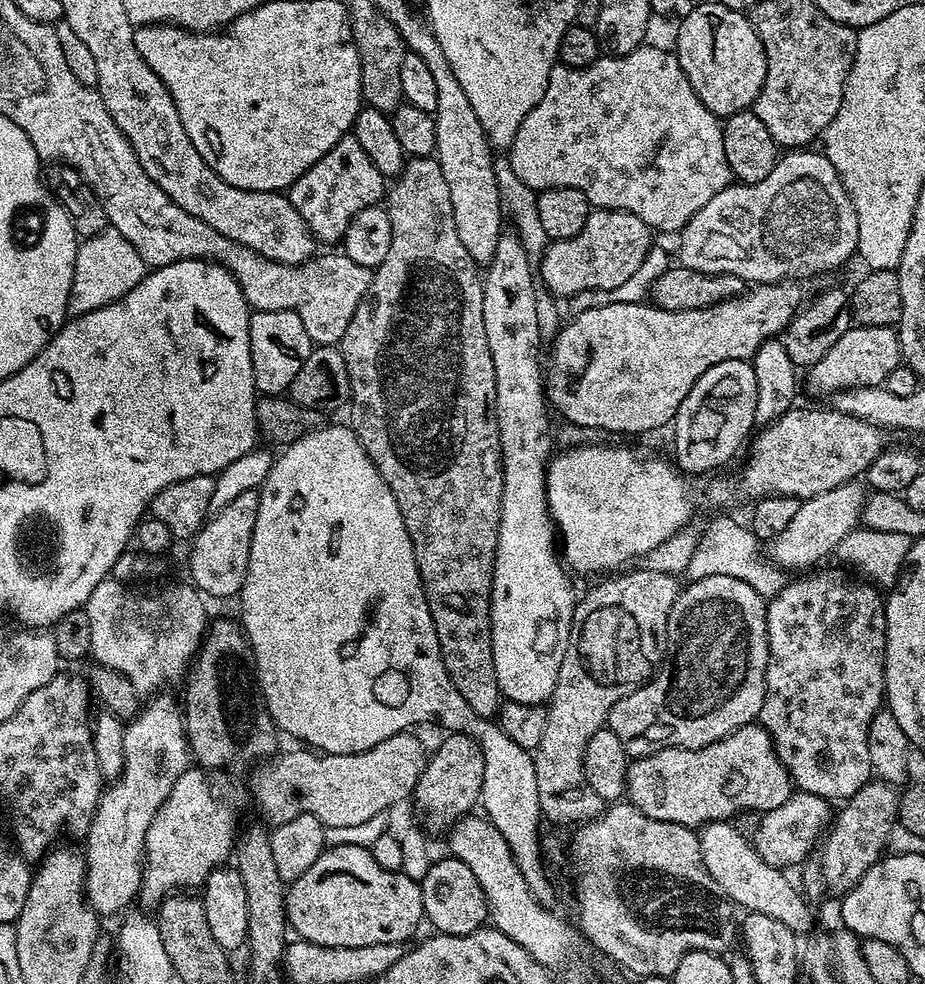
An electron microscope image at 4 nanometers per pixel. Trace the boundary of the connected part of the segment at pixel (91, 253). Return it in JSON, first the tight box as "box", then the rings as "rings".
{"box":[68,226,145,316],"rings":[[[109,226],[97,236],[81,239],[76,249],[68,311],[72,316],[80,316],[84,312],[98,310],[134,290],[134,286],[138,286],[145,275],[144,259],[126,238],[122,238],[122,234],[118,234],[116,228]]]}

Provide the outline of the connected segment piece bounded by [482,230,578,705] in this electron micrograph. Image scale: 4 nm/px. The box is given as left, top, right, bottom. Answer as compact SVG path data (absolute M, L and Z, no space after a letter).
M501 231L498 250L494 250L494 258L487 261L482 279L482 322L486 326L486 342L490 342L494 358L496 421L504 467L500 529L490 598L490 642L494 646L494 674L498 674L500 695L505 701L543 705L551 700L552 691L558 682L558 670L566 654L578 596L577 593L572 593L572 584L568 581L570 572L562 563L561 553L557 551L558 533L548 514L548 462L554 452L554 432L548 429L550 405L546 399L546 384L542 379L542 352L540 356L539 348L542 341L536 301L538 289L534 279L533 261L522 246L516 231Z

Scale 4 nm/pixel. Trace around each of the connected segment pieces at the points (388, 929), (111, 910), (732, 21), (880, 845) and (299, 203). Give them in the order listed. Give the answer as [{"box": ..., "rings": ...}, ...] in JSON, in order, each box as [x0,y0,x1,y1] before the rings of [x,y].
[{"box":[284,844,425,946],"rings":[[[336,844],[325,847],[324,853],[318,858],[318,862],[314,862],[314,866],[310,866],[310,870],[306,870],[306,874],[302,874],[302,878],[291,881],[287,885],[286,895],[284,897],[284,909],[288,915],[287,925],[289,929],[299,939],[309,940],[318,946],[374,946],[378,942],[394,942],[395,944],[404,944],[412,936],[412,931],[419,926],[420,920],[425,919],[424,915],[424,899],[420,893],[419,883],[414,879],[411,880],[407,876],[407,871],[401,870],[398,872],[391,872],[382,866],[378,866],[378,862],[374,858],[371,847],[360,844]]]},{"box":[82,700,190,918],"rings":[[[152,700],[143,705],[140,713],[132,720],[127,721],[124,729],[124,769],[122,774],[116,781],[109,783],[104,791],[100,794],[100,801],[96,807],[96,812],[92,816],[92,821],[88,827],[88,835],[86,843],[88,849],[83,849],[82,855],[84,857],[84,898],[87,900],[90,907],[96,911],[97,917],[105,918],[104,916],[112,916],[123,913],[129,907],[128,904],[133,899],[137,899],[140,893],[140,878],[144,870],[144,843],[146,842],[146,830],[150,830],[150,822],[154,822],[154,814],[158,814],[158,810],[162,806],[162,802],[166,802],[166,798],[170,794],[170,790],[174,790],[174,782],[178,782],[180,775],[185,772],[190,766],[190,749],[188,746],[188,738],[184,730],[184,717],[182,715],[182,708],[179,703],[176,704],[172,700]]]},{"box":[674,2,766,118],"rings":[[[718,2],[690,9],[676,32],[674,51],[686,78],[690,78],[690,86],[694,86],[694,94],[698,94],[702,106],[715,116],[727,118],[749,111],[755,105],[762,82],[766,82],[766,54],[751,19],[743,11],[727,8]]]},{"box":[818,780,899,898],"rings":[[[871,780],[843,803],[843,809],[835,815],[818,854],[818,867],[827,895],[835,898],[847,896],[851,888],[858,886],[862,874],[885,855],[890,826],[897,823],[898,800],[899,793],[893,785]]]},{"box":[286,134,386,246],"rings":[[[349,134],[326,150],[326,154],[306,170],[306,174],[298,177],[286,195],[294,210],[302,214],[317,241],[321,245],[336,246],[343,241],[350,222],[363,208],[375,208],[385,199],[386,177],[374,162],[370,162],[370,154],[362,150],[358,138]]]}]

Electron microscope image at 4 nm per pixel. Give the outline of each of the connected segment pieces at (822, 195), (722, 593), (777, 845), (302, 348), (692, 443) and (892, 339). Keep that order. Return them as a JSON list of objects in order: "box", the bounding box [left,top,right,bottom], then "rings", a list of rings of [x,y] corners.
[{"box":[678,150,858,284],"rings":[[[812,150],[785,151],[777,159],[774,170],[770,170],[770,174],[766,178],[762,178],[762,182],[753,184],[733,182],[718,194],[714,194],[714,198],[710,198],[710,202],[706,202],[706,206],[702,206],[702,210],[698,210],[698,214],[694,214],[694,218],[690,218],[690,222],[686,222],[686,226],[680,229],[678,233],[678,239],[680,239],[679,263],[685,268],[698,270],[702,274],[711,276],[734,274],[752,284],[776,284],[779,280],[812,276],[815,272],[828,272],[831,268],[838,268],[846,263],[851,256],[855,257],[857,255],[856,243],[858,242],[858,214],[854,214],[854,206],[838,178],[838,170],[834,170],[834,166],[825,158],[823,151],[808,151]]]},{"box":[606,574,768,757],"rings":[[[714,574],[701,580],[691,581],[681,591],[668,615],[666,651],[663,653],[662,663],[657,667],[651,680],[646,681],[644,685],[638,690],[634,690],[626,698],[614,702],[614,706],[608,715],[606,726],[610,730],[614,730],[614,734],[618,734],[618,738],[622,738],[629,757],[649,756],[663,748],[701,748],[726,738],[731,732],[737,732],[742,726],[753,723],[759,717],[766,694],[766,666],[768,665],[767,613],[768,606],[765,597],[760,596],[758,590],[754,590],[754,586],[750,586],[738,578],[726,578],[726,574]]]},{"box":[754,791,834,870],"rings":[[[793,791],[782,806],[763,813],[760,817],[760,825],[754,837],[755,850],[769,866],[783,870],[791,870],[795,864],[803,865],[808,855],[817,851],[826,829],[834,816],[834,808],[827,800],[823,800],[818,794]]]},{"box":[250,310,314,396],"rings":[[[290,310],[252,312],[250,318],[250,358],[254,362],[254,382],[257,393],[265,396],[283,396],[294,382],[302,362],[310,358],[314,345],[302,318]]]},{"box":[670,360,758,474],"rings":[[[727,360],[710,366],[694,382],[690,394],[682,398],[682,406],[678,406],[676,419],[670,425],[676,439],[676,467],[685,474],[712,472],[722,467],[740,447],[745,447],[756,424],[757,406],[758,378],[749,361]]]},{"box":[807,326,901,398],"rings":[[[853,326],[807,369],[808,388],[825,398],[851,388],[879,388],[886,374],[890,374],[890,370],[897,368],[901,362],[900,338],[895,327]]]}]

